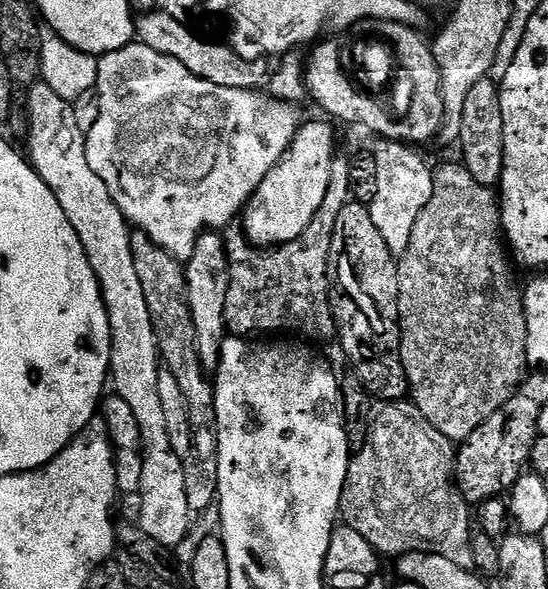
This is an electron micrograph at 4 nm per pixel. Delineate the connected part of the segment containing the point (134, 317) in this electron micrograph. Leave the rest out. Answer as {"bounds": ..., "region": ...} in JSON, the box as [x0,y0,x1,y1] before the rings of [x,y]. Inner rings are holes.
{"bounds":[27,83,194,547],"region":[[[43,83],[33,84],[29,89],[32,90],[28,93],[27,156],[37,175],[44,180],[46,187],[50,187],[50,191],[58,199],[66,219],[70,219],[70,227],[74,227],[86,251],[90,267],[98,279],[100,298],[106,307],[112,336],[110,385],[111,388],[116,388],[113,389],[115,396],[126,399],[126,403],[130,403],[134,411],[134,419],[138,419],[138,427],[142,427],[140,449],[144,462],[142,463],[142,487],[138,494],[138,500],[140,500],[138,524],[142,531],[150,535],[150,539],[175,547],[186,539],[189,529],[194,524],[194,514],[190,511],[190,503],[186,503],[184,458],[178,456],[170,447],[170,431],[166,431],[166,410],[162,408],[162,398],[158,396],[158,375],[162,368],[162,358],[160,346],[156,344],[156,328],[150,319],[150,307],[146,307],[142,279],[138,279],[138,270],[134,267],[133,230],[128,220],[122,215],[118,203],[114,203],[106,183],[102,183],[102,179],[98,179],[98,175],[94,175],[94,170],[90,167],[90,159],[86,157],[86,135],[82,127],[78,127],[73,102],[62,99],[62,95],[58,95],[50,86]]]}

